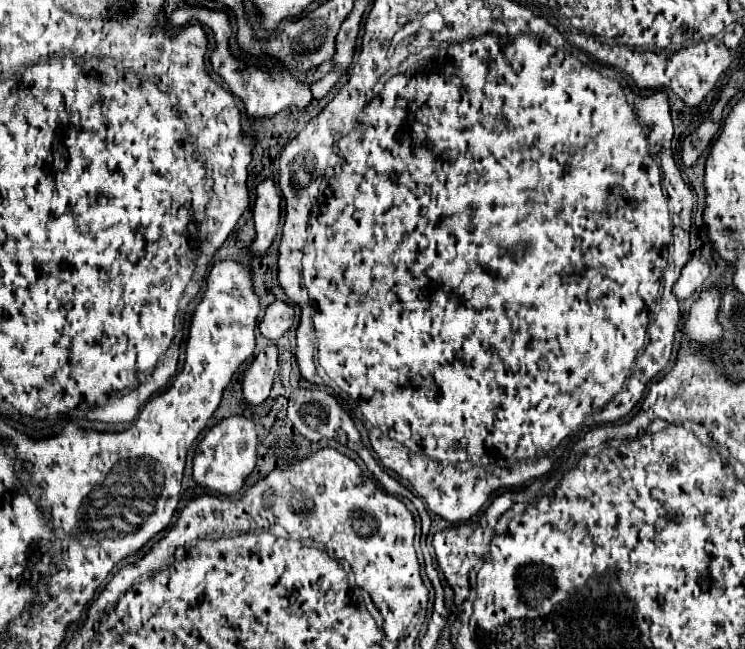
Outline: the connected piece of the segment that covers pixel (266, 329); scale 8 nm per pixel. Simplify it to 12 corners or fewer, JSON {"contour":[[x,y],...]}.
{"contour":[[273,301],[259,329],[263,337],[277,339],[295,321],[293,307]]}

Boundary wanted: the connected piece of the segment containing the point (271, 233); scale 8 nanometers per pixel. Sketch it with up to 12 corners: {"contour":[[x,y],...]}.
{"contour":[[273,177],[257,185],[253,255],[265,255],[281,217]]}

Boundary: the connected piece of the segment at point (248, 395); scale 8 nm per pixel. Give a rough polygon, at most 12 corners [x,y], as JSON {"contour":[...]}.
{"contour":[[267,345],[243,375],[247,403],[269,397],[279,353]]}

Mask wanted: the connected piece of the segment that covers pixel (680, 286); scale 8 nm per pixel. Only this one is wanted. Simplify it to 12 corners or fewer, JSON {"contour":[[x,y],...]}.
{"contour":[[689,259],[673,285],[679,301],[709,277],[703,259]]}

